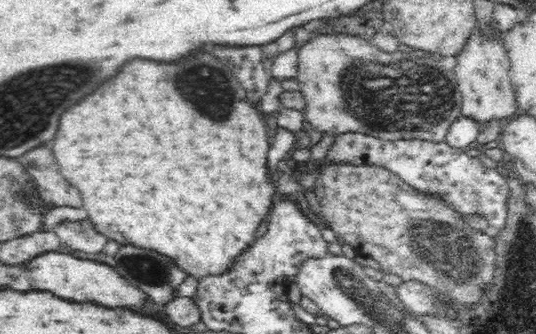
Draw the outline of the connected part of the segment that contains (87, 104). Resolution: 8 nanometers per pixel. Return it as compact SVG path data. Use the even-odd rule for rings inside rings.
M203 48L173 64L161 64L139 58L123 64L113 78L107 78L103 84L99 84L99 88L95 88L95 92L91 92L79 104L71 106L61 114L57 136L51 142L56 165L54 170L58 170L59 175L81 192L83 208L89 214L87 223L90 230L103 231L108 239L115 240L121 245L153 248L172 258L190 276L200 280L209 274L227 272L233 258L241 254L256 239L257 226L260 226L270 214L271 198L276 192L276 186L268 168L268 150L272 140L266 127L258 105L249 100L239 79L233 76L233 72L229 72L229 68L219 58L211 56Z

